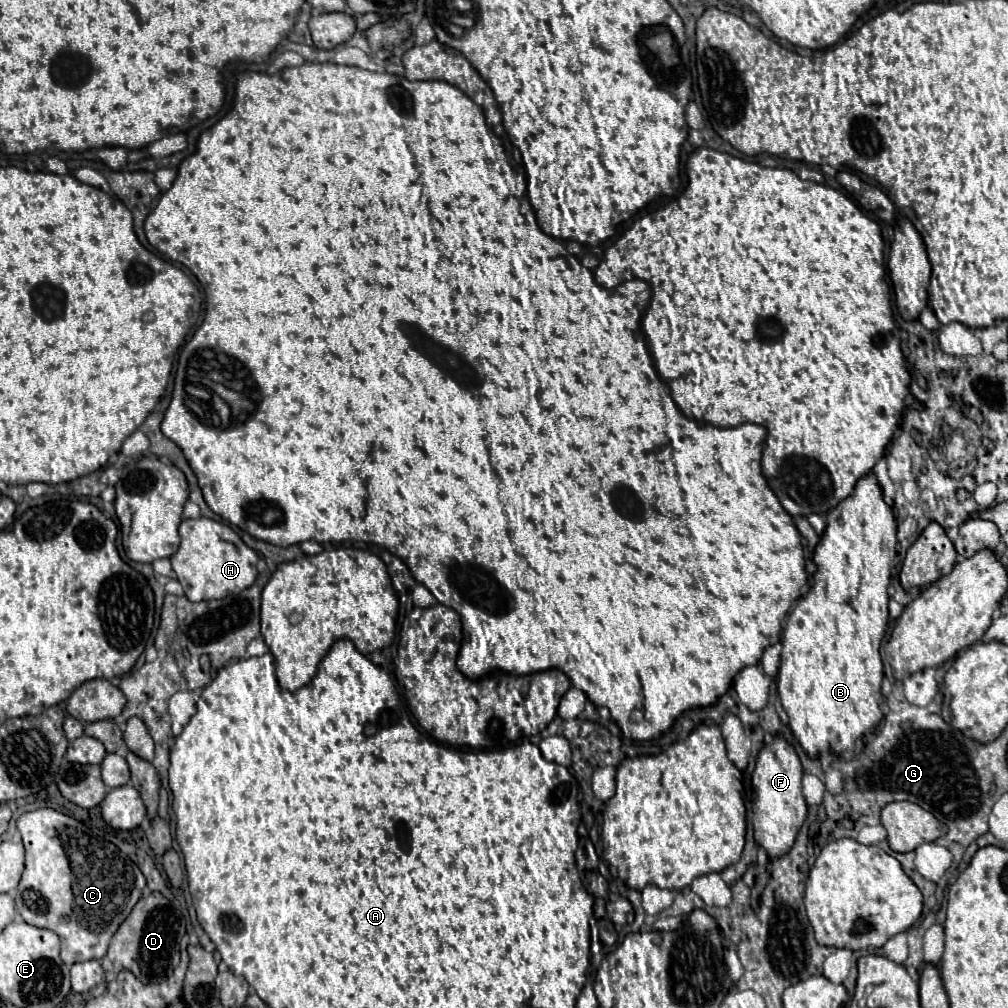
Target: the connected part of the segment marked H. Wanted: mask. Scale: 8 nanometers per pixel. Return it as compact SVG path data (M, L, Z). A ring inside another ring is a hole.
M211 518L183 520L179 526L179 536L181 546L177 554L171 556L171 564L185 596L191 602L223 600L225 596L243 592L255 582L259 554L251 550L231 526L219 524Z

